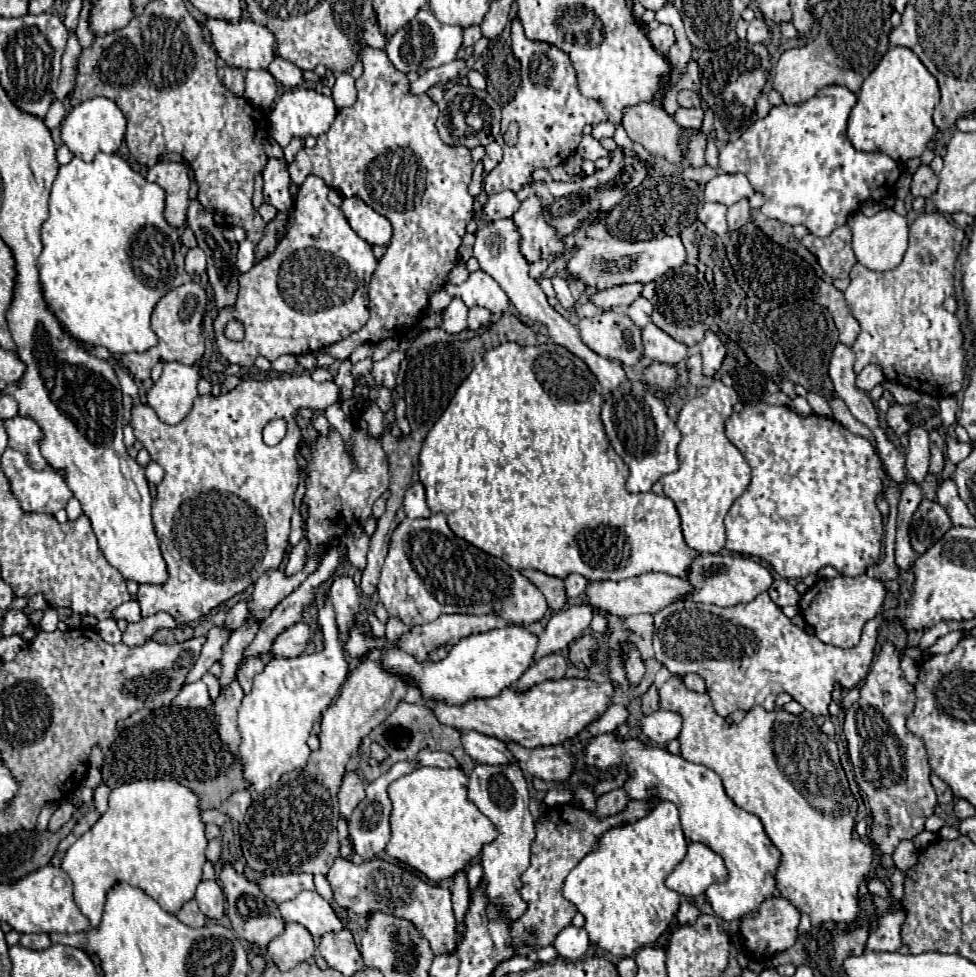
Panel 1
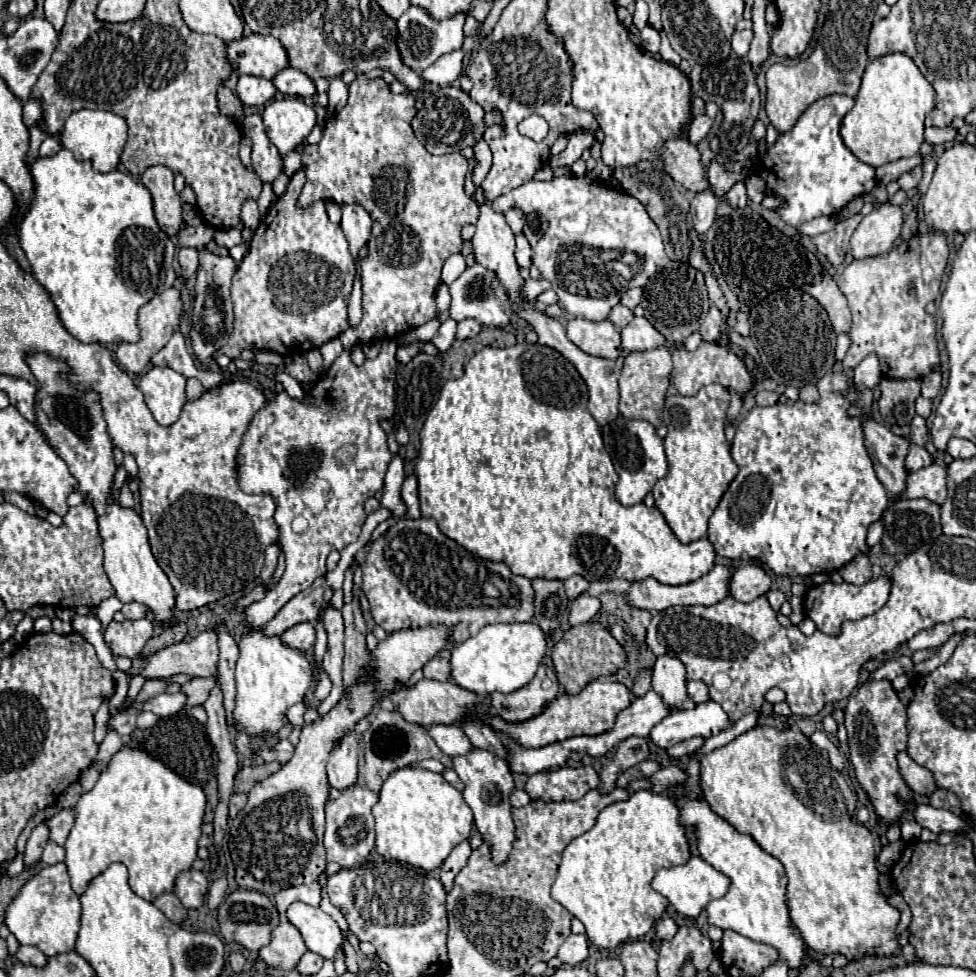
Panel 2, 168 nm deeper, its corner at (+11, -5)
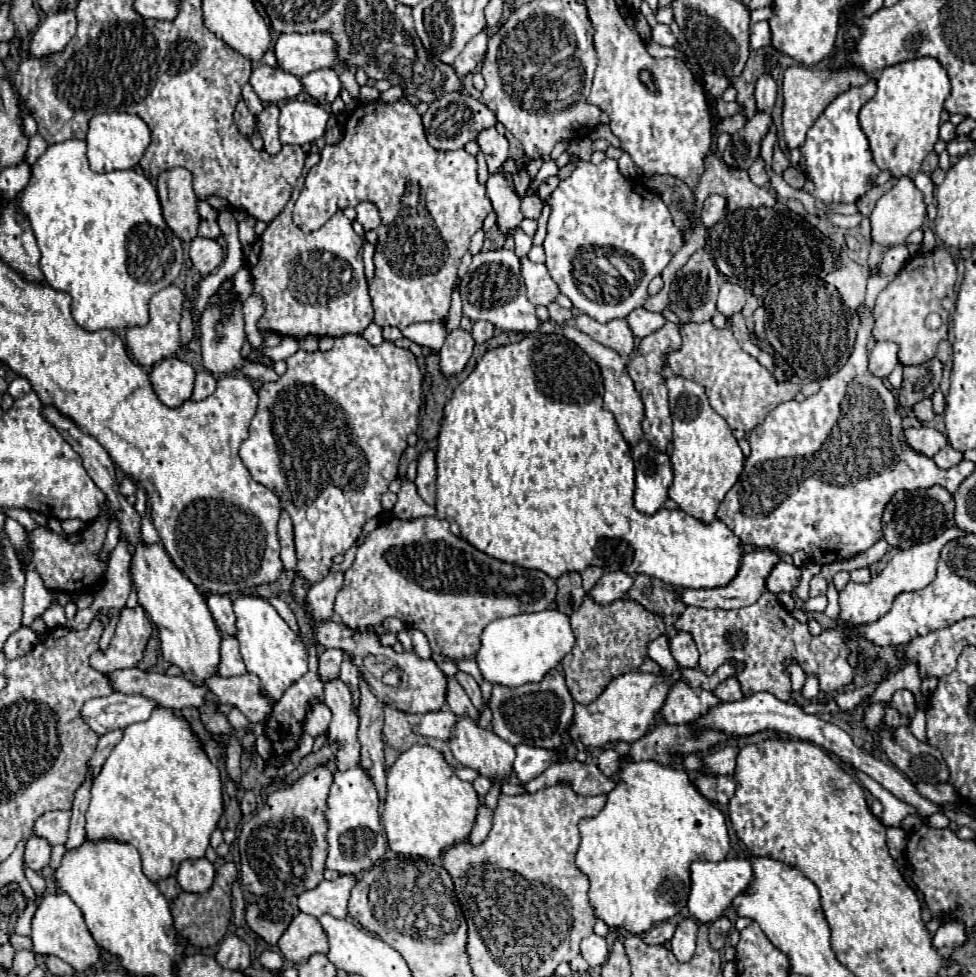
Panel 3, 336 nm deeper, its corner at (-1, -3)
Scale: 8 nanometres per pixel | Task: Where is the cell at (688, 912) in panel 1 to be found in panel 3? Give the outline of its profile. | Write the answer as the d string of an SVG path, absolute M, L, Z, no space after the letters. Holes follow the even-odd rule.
M663 921L659 925L655 925L653 929L649 929L647 933L643 933L643 941L649 945L657 945L657 943L667 943L671 941L673 933L675 933L677 925L671 921Z

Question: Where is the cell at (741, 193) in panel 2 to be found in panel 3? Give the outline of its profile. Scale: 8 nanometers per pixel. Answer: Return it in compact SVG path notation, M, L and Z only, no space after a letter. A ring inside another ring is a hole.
M757 159L757 161L749 167L749 177L751 177L751 181L753 181L757 187L767 187L769 179L767 179L767 175L765 175L765 167L763 167L763 161L761 161L761 159Z

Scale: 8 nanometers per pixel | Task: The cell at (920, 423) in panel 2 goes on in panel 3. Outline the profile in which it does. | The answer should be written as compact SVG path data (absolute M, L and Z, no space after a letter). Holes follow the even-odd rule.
M923 399L921 403L917 403L915 407L915 415L921 423L929 423L935 419L935 413L931 411L931 399Z

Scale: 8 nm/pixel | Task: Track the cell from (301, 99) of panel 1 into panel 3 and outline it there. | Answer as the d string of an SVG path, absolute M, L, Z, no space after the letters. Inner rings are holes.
M287 101L281 107L279 129L281 143L305 145L313 143L325 133L329 113L311 101Z

